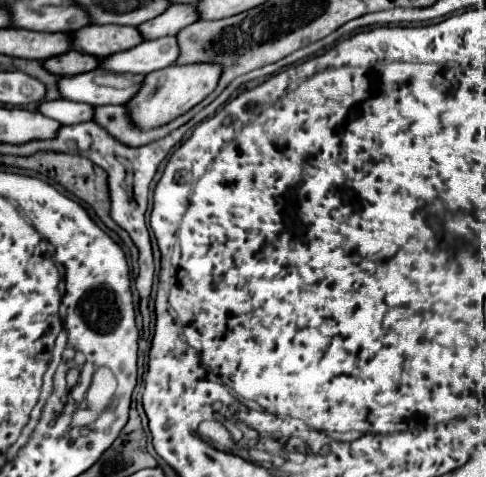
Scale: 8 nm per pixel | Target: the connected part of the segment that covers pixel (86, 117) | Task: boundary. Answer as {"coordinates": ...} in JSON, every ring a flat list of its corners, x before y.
{"coordinates":[[53,100,53,102,39,104,39,112,43,112,45,116,61,124,79,124,79,122,93,120,95,108,89,104,71,102,71,100]]}

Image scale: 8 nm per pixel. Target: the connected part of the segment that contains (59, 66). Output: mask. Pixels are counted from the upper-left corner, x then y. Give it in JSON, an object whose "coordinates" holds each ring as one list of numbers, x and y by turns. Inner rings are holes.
{"coordinates":[[69,50,63,56,55,56,43,62,43,66,59,76,75,76,75,74,83,74,83,72,91,72,99,68,99,58,97,56,89,56,85,52,79,50]]}

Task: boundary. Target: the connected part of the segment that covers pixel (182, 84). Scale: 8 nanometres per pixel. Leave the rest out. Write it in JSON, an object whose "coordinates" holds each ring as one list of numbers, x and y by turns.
{"coordinates":[[173,64,171,68,163,68,147,74,139,94,127,104,133,122,141,130,149,130,161,126,179,114,191,110,203,98,207,98,221,78,221,64]]}

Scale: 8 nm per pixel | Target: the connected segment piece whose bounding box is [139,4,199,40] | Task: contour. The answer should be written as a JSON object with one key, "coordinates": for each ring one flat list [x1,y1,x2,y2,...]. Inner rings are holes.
{"coordinates":[[173,4,167,12,157,16,155,20,149,20,147,24,141,24,139,28,145,40,155,40,161,36,175,36,181,28,187,28,197,20,199,12,193,4]]}

